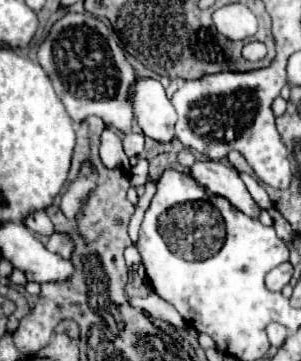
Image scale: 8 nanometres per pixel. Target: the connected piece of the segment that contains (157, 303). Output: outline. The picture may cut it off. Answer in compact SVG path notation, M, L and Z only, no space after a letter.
M149 294L147 298L137 298L135 300L135 306L137 308L141 308L141 310L145 310L149 316L153 316L153 318L159 318L159 320L165 320L165 322L171 322L173 320L173 326L179 326L179 328L187 328L185 326L185 320L177 314L177 310L169 304L169 302L165 302L163 298L159 298L157 294Z

